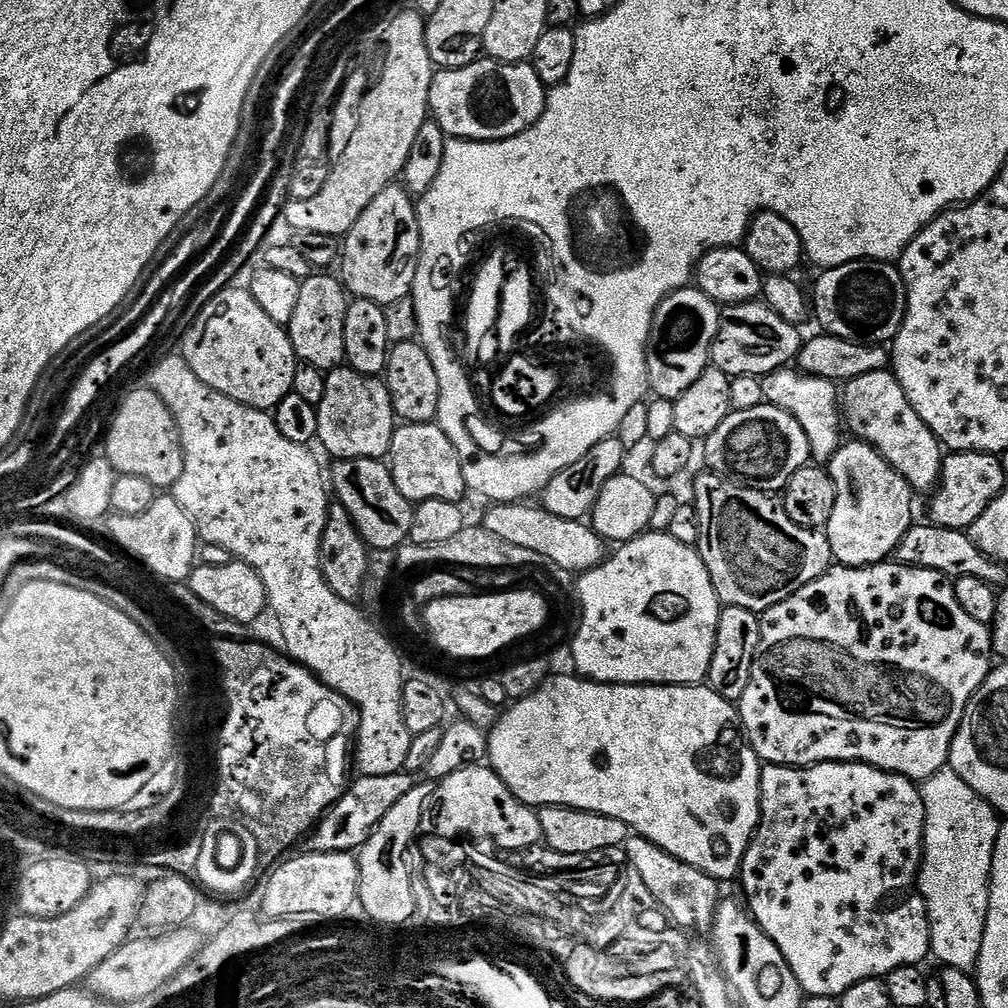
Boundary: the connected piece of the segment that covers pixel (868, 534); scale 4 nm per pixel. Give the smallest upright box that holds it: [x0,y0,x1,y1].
[826,438,914,568]

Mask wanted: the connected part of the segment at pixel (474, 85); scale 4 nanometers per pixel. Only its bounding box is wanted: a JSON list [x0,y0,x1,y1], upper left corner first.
[430,58,548,140]

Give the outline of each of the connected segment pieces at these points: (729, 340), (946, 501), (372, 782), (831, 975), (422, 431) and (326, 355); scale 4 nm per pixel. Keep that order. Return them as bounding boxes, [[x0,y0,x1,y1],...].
[[711,302,802,378],[931,452,1006,529],[307,770,414,853],[738,762,930,998],[390,422,468,505],[286,274,350,373]]

